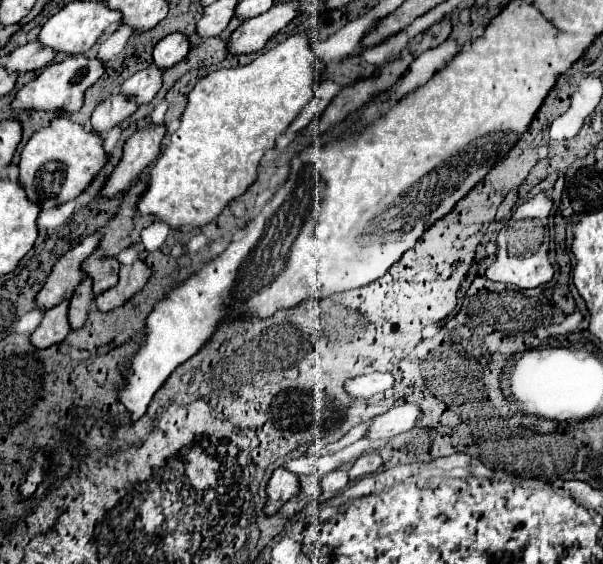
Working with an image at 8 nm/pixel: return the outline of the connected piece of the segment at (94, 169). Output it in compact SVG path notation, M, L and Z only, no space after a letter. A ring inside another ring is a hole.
M68 116L54 118L46 128L32 134L20 154L20 180L32 202L40 208L52 208L80 196L98 172L108 162L108 152L102 146L102 136L72 122Z

